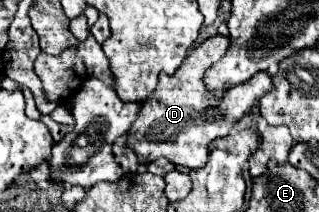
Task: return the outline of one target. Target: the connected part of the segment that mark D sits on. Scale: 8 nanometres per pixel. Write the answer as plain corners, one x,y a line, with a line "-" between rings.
213,35
201,45
197,45
189,57
181,63
181,67
173,75
159,75
159,85
151,93
151,97
141,105
141,111
129,129
127,145
139,155
141,163
155,161
159,157
169,159
175,165
183,165
189,169
199,169
207,163
207,145
217,139
217,135
229,133
229,123
237,123
255,101
259,101
265,93
273,91
273,79
269,73
259,71
249,83
241,83
225,91
221,99
213,99
209,91
205,91
203,75
207,67
211,67
217,59
225,55
229,47
229,35

